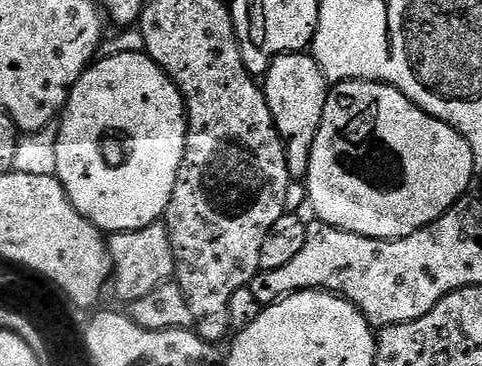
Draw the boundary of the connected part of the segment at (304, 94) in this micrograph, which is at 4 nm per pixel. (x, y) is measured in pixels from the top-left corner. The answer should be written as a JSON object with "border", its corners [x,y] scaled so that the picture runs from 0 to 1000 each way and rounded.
{"border":[[[639,139],[598,142],[558,172],[558,191],[546,210],[546,249],[591,402],[602,484],[639,484],[645,410],[654,399],[685,238],[685,221],[676,219],[670,191],[658,178],[658,161]]]}

